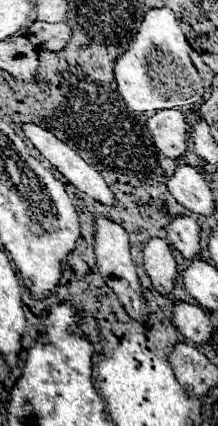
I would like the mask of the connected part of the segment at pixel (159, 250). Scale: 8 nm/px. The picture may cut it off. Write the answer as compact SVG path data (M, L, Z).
M151 237L143 247L143 267L151 277L151 283L161 293L171 293L177 277L175 259L171 255L171 247L167 241L159 237Z

